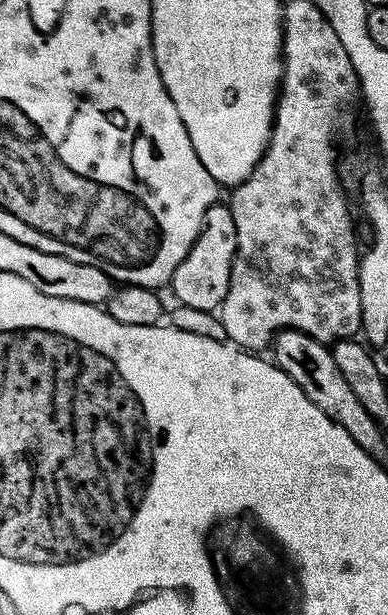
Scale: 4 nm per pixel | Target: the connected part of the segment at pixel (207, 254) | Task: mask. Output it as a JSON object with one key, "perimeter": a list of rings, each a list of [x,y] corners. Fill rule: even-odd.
{"perimeter":[[[216,203],[205,215],[203,229],[199,232],[189,255],[177,267],[171,277],[170,292],[175,292],[175,301],[198,309],[218,310],[219,304],[229,291],[229,275],[237,251],[237,227],[233,224],[230,204]]]}

